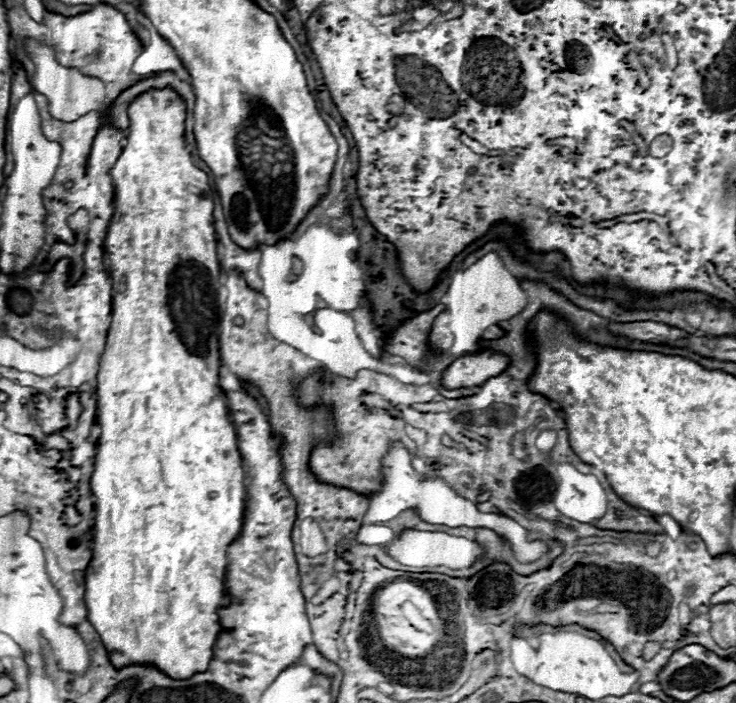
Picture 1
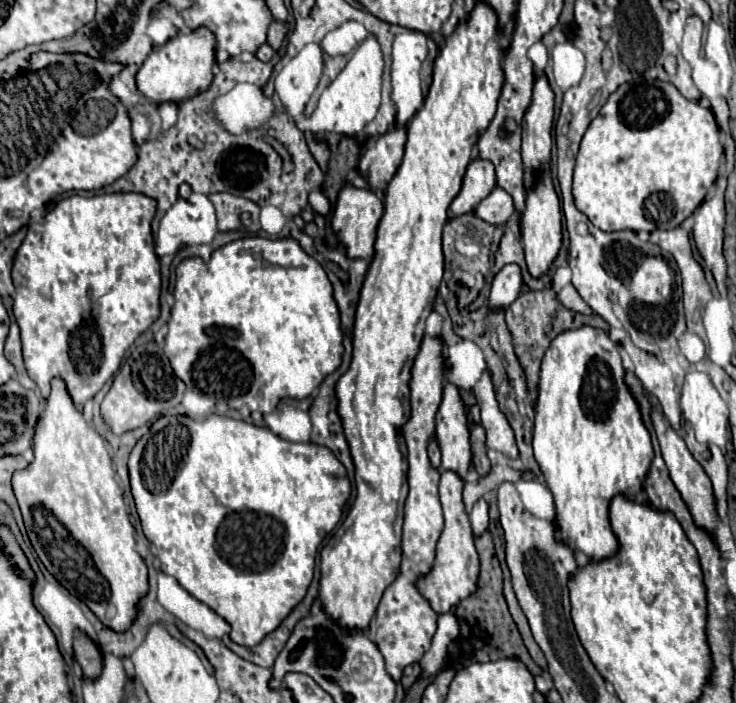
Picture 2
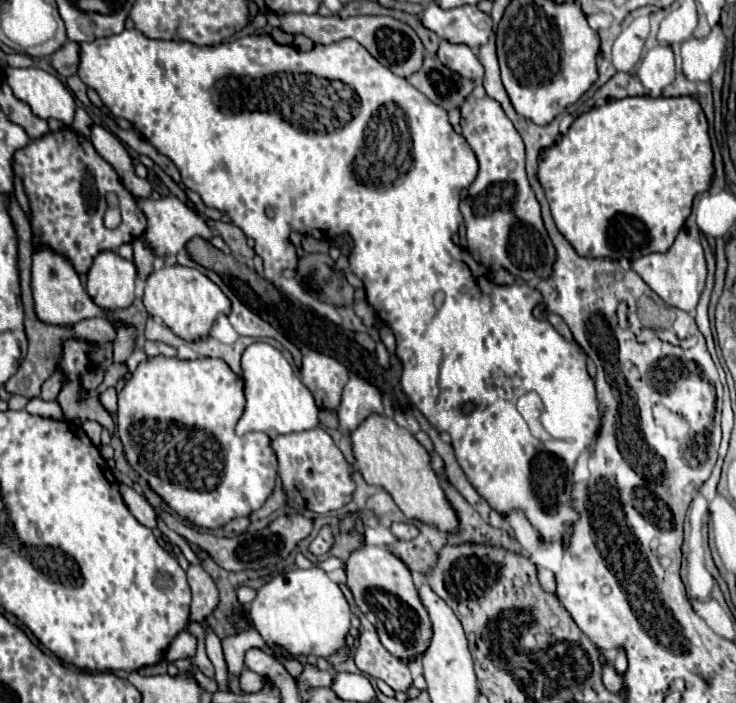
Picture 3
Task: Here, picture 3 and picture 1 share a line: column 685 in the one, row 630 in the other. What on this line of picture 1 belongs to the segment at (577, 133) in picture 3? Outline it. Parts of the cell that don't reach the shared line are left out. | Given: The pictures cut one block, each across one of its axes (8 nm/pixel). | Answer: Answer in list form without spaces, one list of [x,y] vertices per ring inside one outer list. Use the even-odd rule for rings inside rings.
[[[150,90],[140,96],[128,110],[130,128],[128,142],[122,148],[116,164],[110,170],[114,182],[114,216],[108,226],[108,234],[104,240],[104,252],[112,262],[110,282],[112,282],[112,322],[106,336],[104,352],[98,362],[96,374],[96,414],[100,424],[100,438],[96,446],[96,466],[90,480],[90,492],[94,494],[94,560],[90,560],[90,568],[86,568],[86,606],[88,620],[100,634],[102,644],[106,644],[110,662],[114,668],[126,668],[126,664],[148,664],[156,666],[166,676],[174,676],[174,680],[182,680],[182,676],[194,676],[206,672],[212,660],[212,646],[216,636],[220,634],[220,618],[218,608],[230,604],[224,594],[224,578],[226,568],[230,566],[228,548],[242,534],[244,520],[244,468],[238,452],[238,438],[228,420],[228,408],[224,400],[224,392],[220,388],[220,306],[218,306],[218,276],[220,264],[216,256],[216,234],[214,234],[214,192],[210,186],[210,178],[206,172],[192,164],[190,152],[184,144],[184,118],[186,106],[180,96],[166,90]]]

